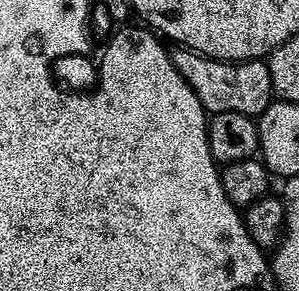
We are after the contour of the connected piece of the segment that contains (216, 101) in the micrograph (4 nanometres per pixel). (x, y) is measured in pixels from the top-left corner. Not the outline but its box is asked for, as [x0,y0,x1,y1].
[172,49,274,117]

